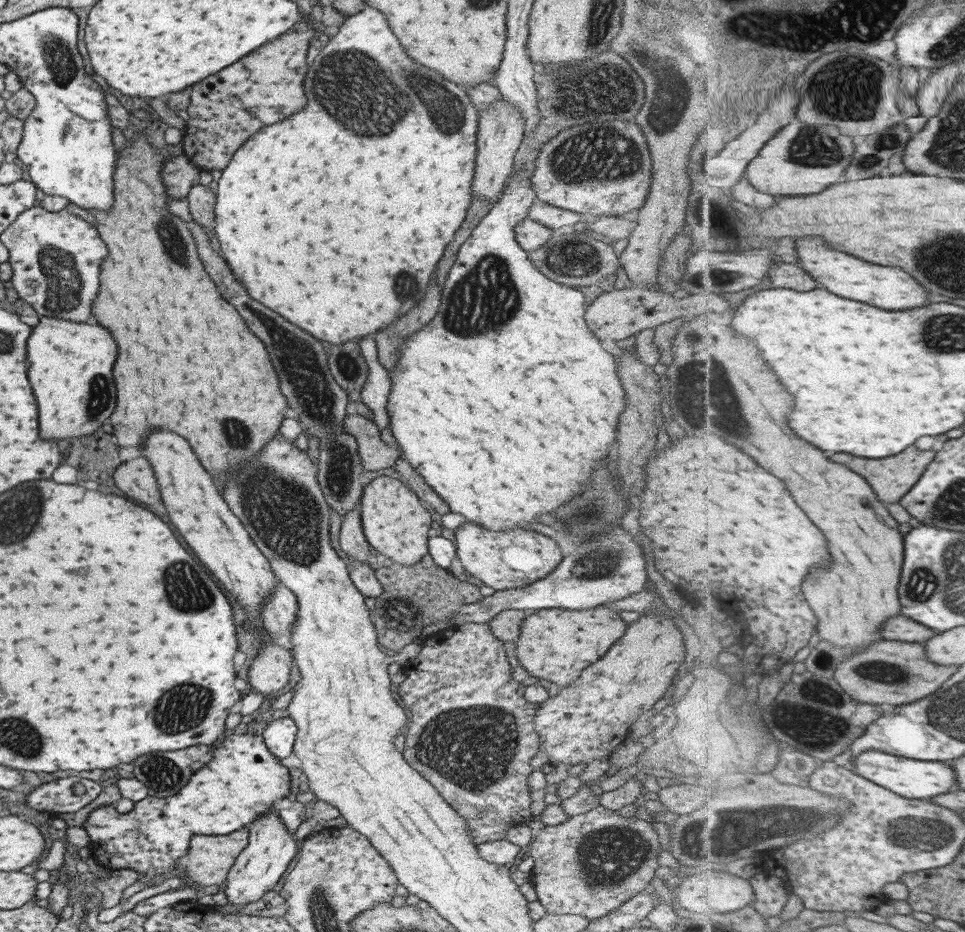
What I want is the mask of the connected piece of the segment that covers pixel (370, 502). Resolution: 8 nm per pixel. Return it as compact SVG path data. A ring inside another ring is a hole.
M381 475L363 489L359 500L360 525L365 541L379 554L401 566L412 566L428 552L431 529L428 509L402 479Z

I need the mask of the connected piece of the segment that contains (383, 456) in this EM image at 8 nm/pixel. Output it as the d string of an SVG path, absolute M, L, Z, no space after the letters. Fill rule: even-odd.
M345 415L342 422L343 432L354 436L357 444L357 456L362 471L385 470L394 466L400 451L394 446L387 446L382 441L381 431L371 420L361 415Z

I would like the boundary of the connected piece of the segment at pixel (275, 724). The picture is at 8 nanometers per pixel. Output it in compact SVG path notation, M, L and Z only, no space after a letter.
M289 717L270 719L263 728L262 742L265 744L267 751L278 760L287 758L295 742L296 726Z

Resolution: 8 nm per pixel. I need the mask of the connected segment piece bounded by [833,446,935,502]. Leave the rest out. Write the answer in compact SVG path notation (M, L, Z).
M911 446L911 448L907 448L907 452L903 452L895 458L889 458L893 464L889 464L889 460L867 460L867 458L859 458L859 456L851 456L851 454L835 454L833 460L839 464L847 464L849 468L855 468L855 472L859 472L861 476L867 476L867 480L871 480L875 492L879 492L879 500L899 502L915 486L915 482L921 480L927 466L935 460L935 450L921 452L915 446Z

